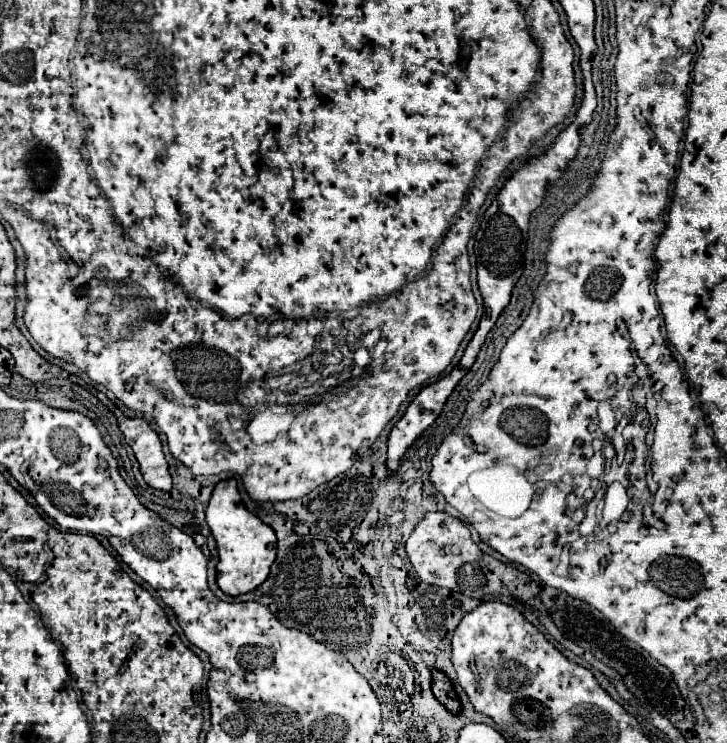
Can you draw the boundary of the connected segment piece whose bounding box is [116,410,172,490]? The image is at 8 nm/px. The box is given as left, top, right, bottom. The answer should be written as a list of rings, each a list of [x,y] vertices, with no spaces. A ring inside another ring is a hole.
[[[116,410],[116,418],[122,434],[126,436],[126,442],[134,450],[134,456],[140,464],[140,472],[148,482],[148,486],[156,490],[170,490],[172,478],[168,472],[168,462],[164,458],[158,434],[146,420],[128,418],[120,410]]]

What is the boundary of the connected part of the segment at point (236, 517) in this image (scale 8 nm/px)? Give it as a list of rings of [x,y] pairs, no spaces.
[[[234,478],[216,484],[210,504],[206,508],[206,520],[218,544],[220,562],[216,568],[220,590],[230,596],[254,590],[270,574],[270,566],[276,558],[276,534],[268,524],[264,524],[258,516],[254,516],[242,506]]]

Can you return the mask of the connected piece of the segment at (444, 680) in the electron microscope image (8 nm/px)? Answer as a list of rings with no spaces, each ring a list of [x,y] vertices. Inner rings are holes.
[[[432,670],[432,692],[450,712],[458,712],[460,710],[458,694],[456,694],[450,678],[440,670]]]

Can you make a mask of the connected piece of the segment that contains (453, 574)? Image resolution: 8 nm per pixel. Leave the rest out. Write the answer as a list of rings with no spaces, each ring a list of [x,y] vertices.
[[[428,512],[418,522],[418,526],[414,528],[414,532],[406,542],[406,554],[412,562],[412,568],[424,582],[448,590],[460,590],[470,594],[472,598],[502,594],[526,602],[530,598],[536,598],[540,592],[538,584],[526,572],[484,554],[470,538],[470,530],[458,518],[446,512]]]

